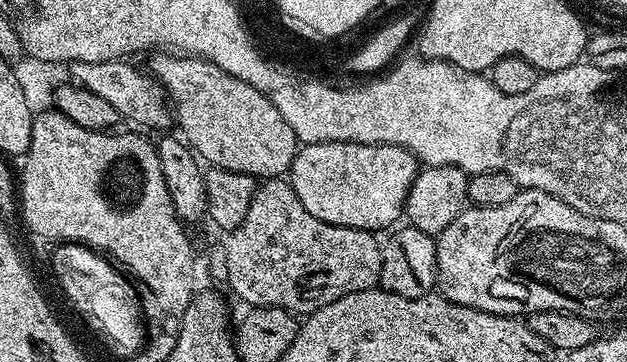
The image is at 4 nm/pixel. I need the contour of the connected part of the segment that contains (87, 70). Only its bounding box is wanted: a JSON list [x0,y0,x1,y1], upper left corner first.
[70,59,173,128]

